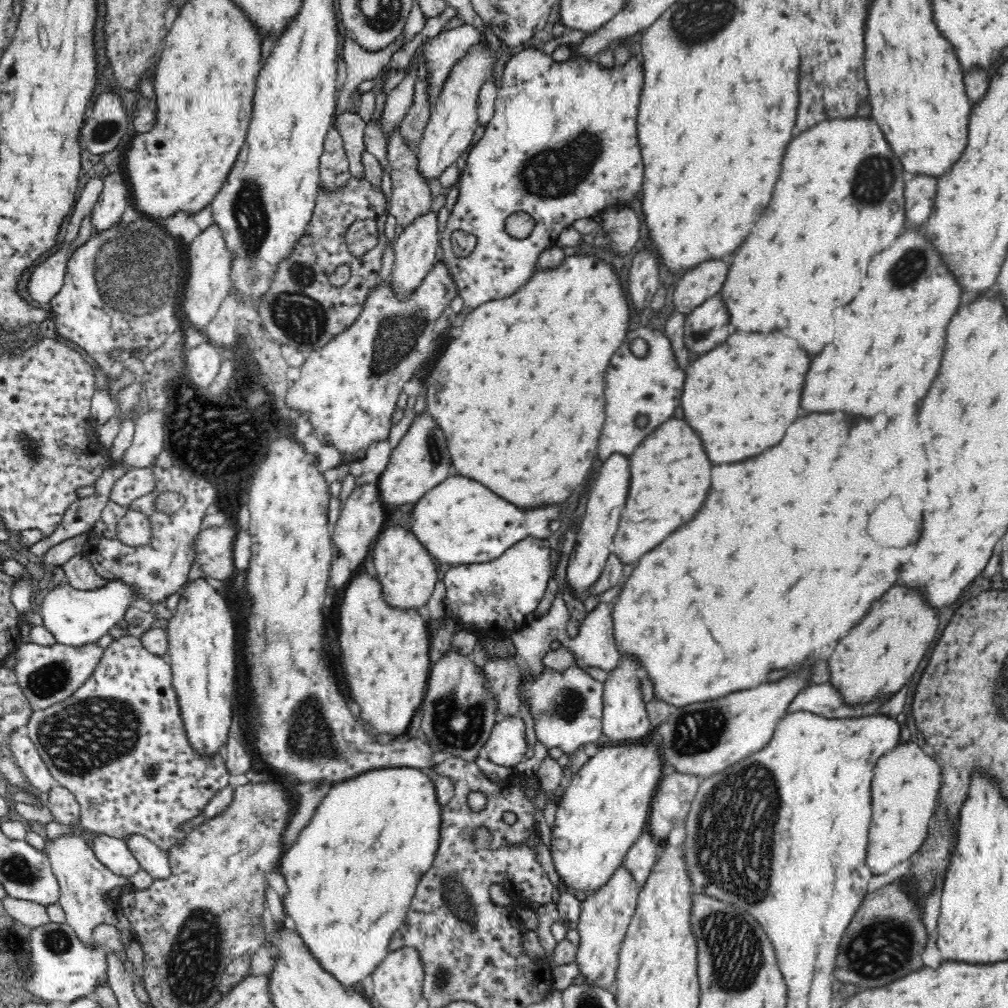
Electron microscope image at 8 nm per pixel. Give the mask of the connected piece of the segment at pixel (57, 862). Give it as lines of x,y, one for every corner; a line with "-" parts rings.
78,833
65,834
57,840
49,841
44,836
45,853
48,854
51,862
51,869
59,882
59,904
62,906
66,923
72,930
75,930
76,936
86,945
94,946
92,939
92,930
98,924
113,924
116,928
123,930
128,941
133,938
133,930
129,925
128,919
121,913
116,912
113,903
110,905
104,901
103,894
109,892
117,886
126,887
127,878
122,875
116,875
109,868
102,864
88,846
84,838
78,836

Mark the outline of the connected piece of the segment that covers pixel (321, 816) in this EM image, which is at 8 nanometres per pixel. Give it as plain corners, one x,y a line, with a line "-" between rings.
401,767
372,770
366,774
360,774
358,778
346,780
342,784
336,784
328,790
326,798
322,800
320,808
312,816
310,824
300,832
294,846
286,849
279,860
278,867
284,875
288,892
283,898
286,914
295,922
295,930
309,948
311,953
318,959
326,972
336,978
340,984
351,989
355,984
363,981
368,975
372,975
374,969
386,958
390,952
389,945
393,934
402,926
406,918
412,897
416,892
420,877
432,866
438,845
440,844
440,823
442,806
439,805
435,786
431,779
422,774
420,769

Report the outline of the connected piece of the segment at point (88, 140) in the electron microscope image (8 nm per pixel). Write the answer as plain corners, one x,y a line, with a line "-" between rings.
101,93
85,114
79,143
92,154
104,154
116,148
128,130
130,120
122,99
114,93

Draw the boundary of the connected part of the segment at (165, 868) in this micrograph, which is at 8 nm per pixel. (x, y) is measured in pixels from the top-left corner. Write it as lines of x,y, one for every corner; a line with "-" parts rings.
130,836
123,840
141,868
152,875
153,879
163,879
171,875
168,855
158,845
144,836

